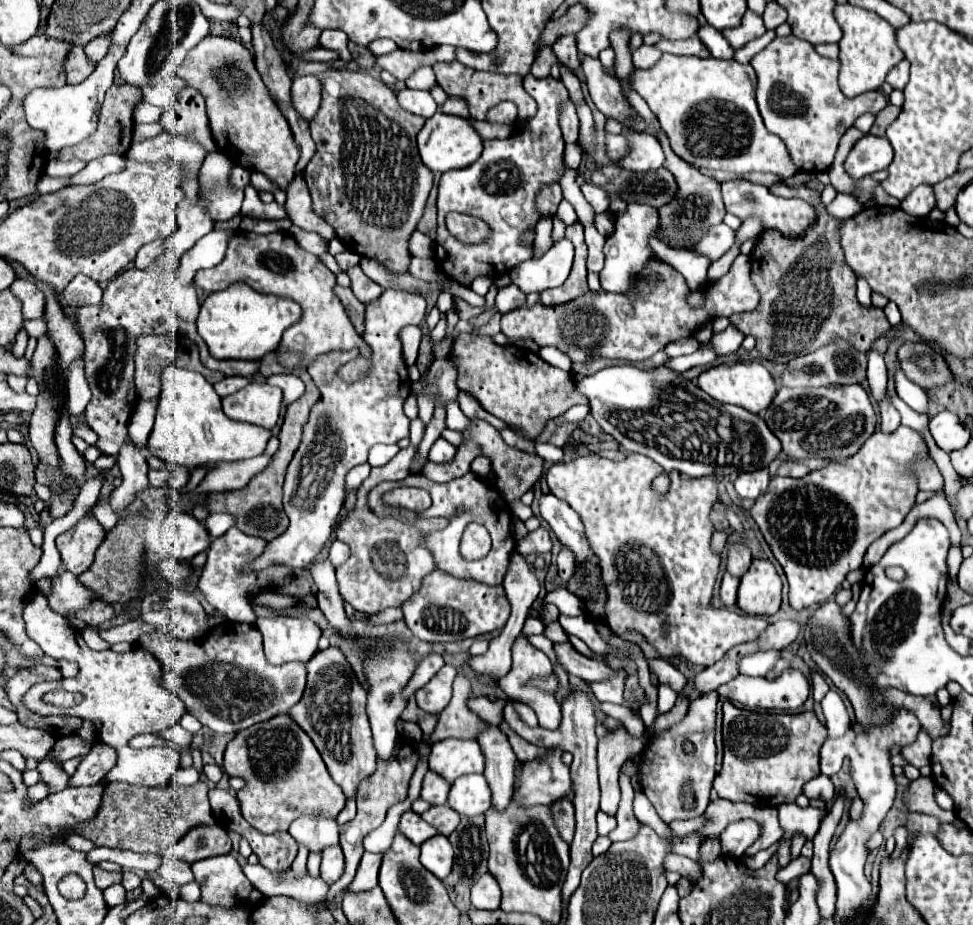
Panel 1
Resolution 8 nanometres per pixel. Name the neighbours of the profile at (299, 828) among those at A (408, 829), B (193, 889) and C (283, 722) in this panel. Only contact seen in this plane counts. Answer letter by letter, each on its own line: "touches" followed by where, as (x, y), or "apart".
A: apart
B: apart
C: touches (311, 815)

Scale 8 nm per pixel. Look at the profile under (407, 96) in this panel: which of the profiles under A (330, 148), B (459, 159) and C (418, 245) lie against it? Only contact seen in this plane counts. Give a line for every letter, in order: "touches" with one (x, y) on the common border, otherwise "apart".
A: touches (407, 110)
B: touches (431, 116)
C: apart

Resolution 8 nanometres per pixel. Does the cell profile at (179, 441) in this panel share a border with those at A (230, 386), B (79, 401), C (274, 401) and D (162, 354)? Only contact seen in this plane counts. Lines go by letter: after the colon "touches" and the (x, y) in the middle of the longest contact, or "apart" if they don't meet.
A: touches (215, 391)
B: apart
C: touches (240, 420)
D: touches (160, 380)

